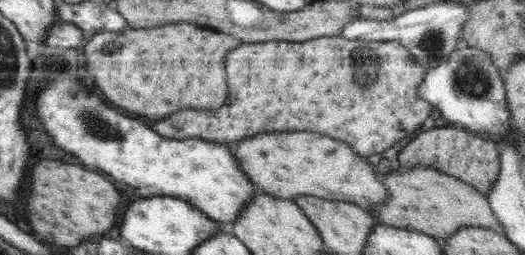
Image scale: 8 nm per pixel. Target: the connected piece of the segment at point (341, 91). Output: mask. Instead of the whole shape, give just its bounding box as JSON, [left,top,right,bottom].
[153,35,433,156]

